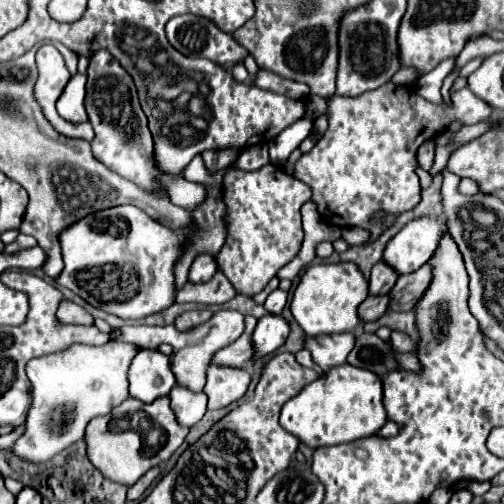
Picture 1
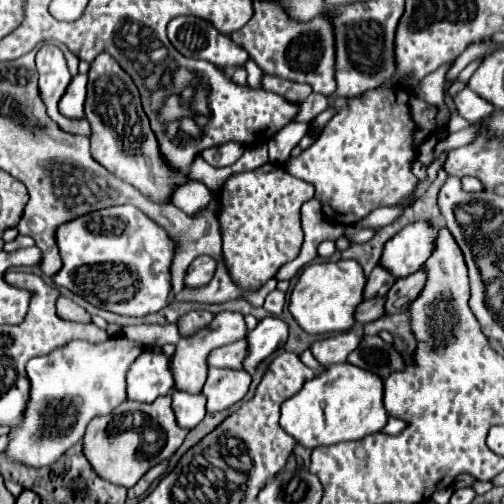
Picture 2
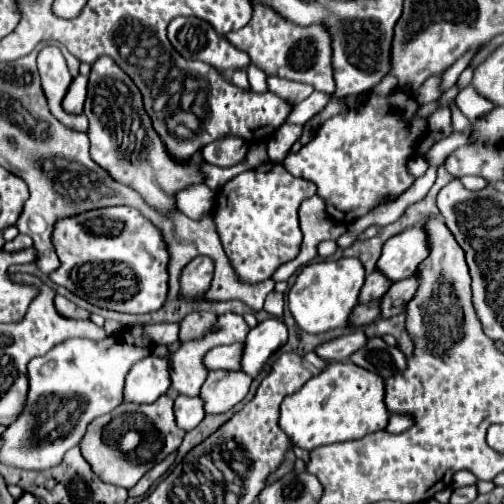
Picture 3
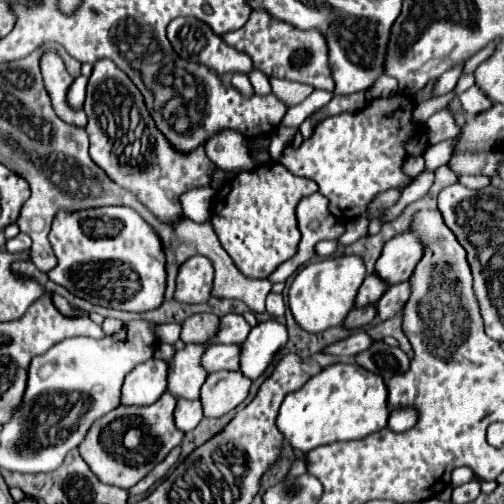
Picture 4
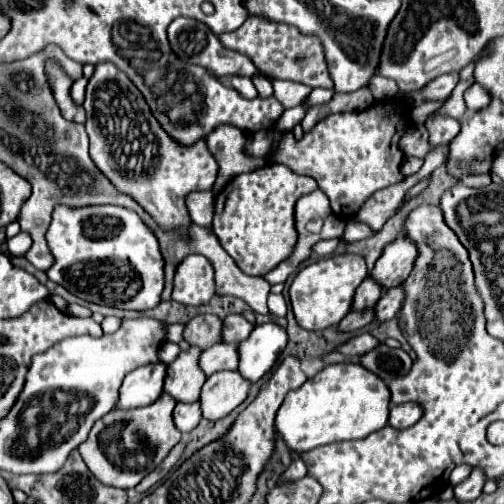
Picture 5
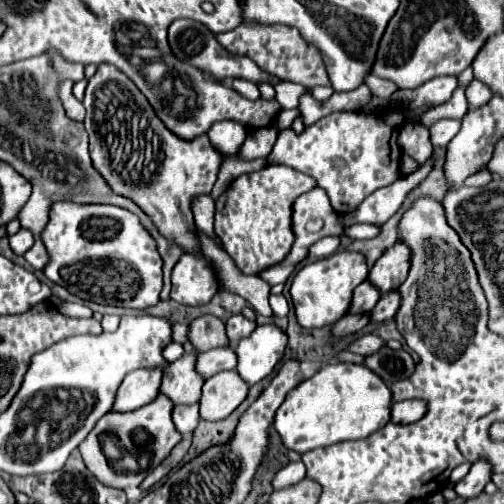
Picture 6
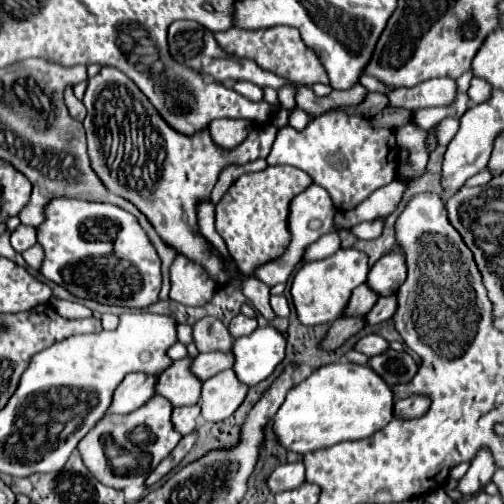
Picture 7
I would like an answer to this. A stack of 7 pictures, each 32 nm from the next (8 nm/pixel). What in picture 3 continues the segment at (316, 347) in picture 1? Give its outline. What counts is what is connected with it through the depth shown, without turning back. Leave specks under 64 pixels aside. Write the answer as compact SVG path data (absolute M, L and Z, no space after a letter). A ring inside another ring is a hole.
M360 330L360 332L352 332L352 334L346 334L346 336L340 336L332 342L326 342L322 346L316 348L316 354L322 356L322 358L328 358L328 360L346 360L348 356L352 356L354 352L358 352L360 348L364 348L368 344L368 336Z

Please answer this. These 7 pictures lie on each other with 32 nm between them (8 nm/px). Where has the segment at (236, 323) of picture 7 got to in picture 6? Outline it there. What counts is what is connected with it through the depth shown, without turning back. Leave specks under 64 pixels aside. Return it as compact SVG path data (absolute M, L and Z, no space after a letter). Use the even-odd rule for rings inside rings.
M236 314L226 322L226 332L228 332L228 338L232 344L236 344L240 338L246 338L248 334L252 334L254 328L256 328L256 322L244 318L242 314Z

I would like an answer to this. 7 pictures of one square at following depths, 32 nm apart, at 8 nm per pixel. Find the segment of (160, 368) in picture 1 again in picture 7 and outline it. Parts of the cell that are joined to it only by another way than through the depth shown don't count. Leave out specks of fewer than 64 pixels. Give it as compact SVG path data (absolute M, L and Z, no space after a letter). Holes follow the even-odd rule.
M142 372L128 374L116 388L112 396L112 404L106 414L130 414L132 410L140 408L150 396L154 396L152 388L156 378L144 376Z

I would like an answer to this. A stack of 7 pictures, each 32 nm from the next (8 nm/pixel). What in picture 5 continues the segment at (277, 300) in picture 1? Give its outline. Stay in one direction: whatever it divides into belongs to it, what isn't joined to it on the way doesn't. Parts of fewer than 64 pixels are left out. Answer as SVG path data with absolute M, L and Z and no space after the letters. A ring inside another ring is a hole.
M270 294L268 296L268 308L270 308L270 314L274 314L274 316L286 316L286 310L288 310L282 294Z

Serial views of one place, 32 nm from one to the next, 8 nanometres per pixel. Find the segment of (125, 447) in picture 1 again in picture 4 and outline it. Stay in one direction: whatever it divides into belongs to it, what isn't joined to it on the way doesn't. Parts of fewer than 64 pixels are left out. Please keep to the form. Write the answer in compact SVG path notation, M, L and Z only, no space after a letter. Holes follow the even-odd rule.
M164 392L154 404L150 406L118 406L108 416L102 416L92 424L84 444L80 444L80 456L90 466L90 470L98 476L100 482L118 486L118 488L132 488L140 478L144 478L156 464L160 464L168 452L178 446L184 434L174 426L174 412L176 398L170 392Z

